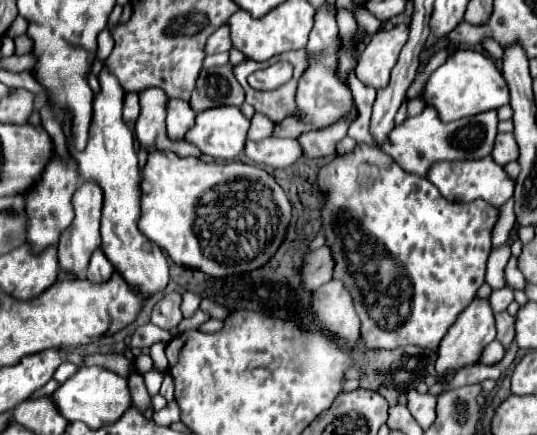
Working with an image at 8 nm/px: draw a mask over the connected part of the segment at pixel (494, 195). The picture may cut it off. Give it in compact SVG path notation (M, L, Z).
M491 155L477 161L471 159L471 161L457 161L457 163L445 163L445 161L435 163L429 169L427 179L441 191L441 195L447 201L455 201L455 203L471 203L475 199L485 199L493 207L501 207L513 195L513 185L509 175L501 165L497 165L491 159Z

